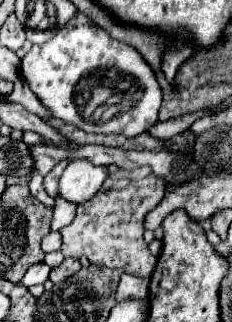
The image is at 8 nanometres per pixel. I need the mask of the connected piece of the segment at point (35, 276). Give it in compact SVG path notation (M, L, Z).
M36 263L36 265L32 265L32 267L26 271L26 275L22 277L20 283L22 283L24 287L44 285L46 279L48 279L48 275L50 275L50 267L48 267L46 263Z

